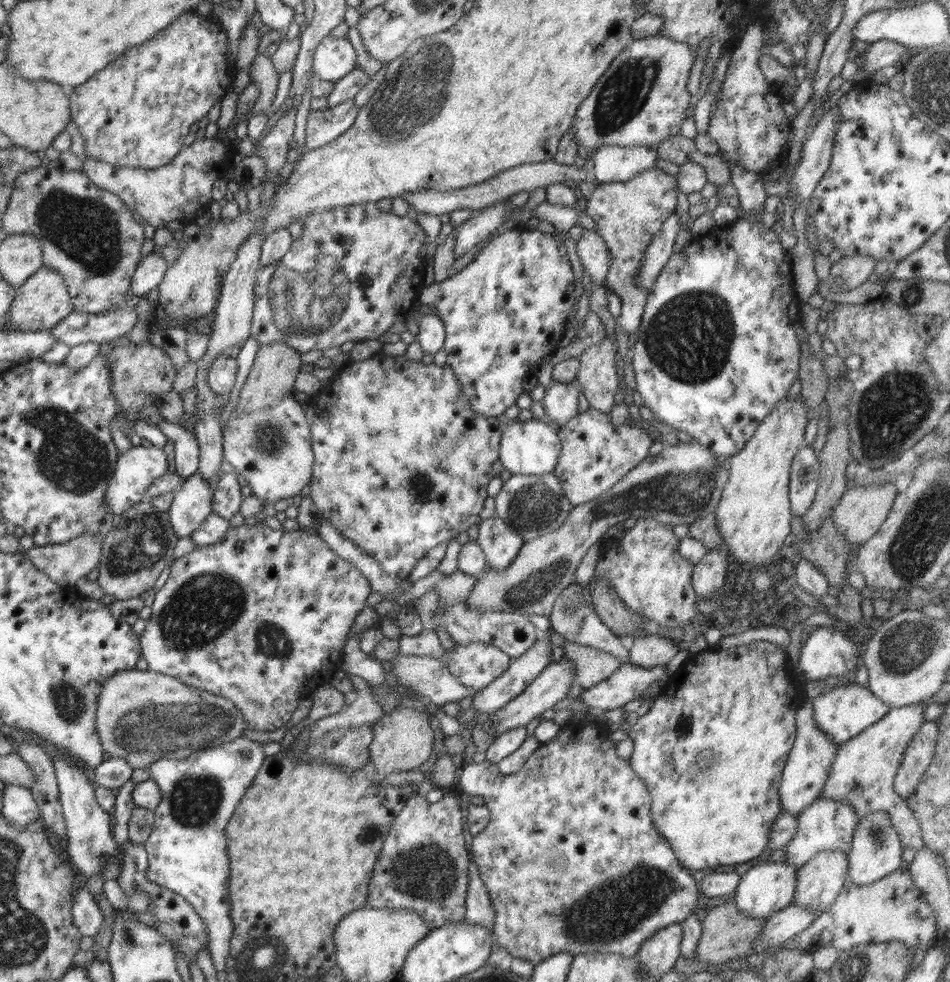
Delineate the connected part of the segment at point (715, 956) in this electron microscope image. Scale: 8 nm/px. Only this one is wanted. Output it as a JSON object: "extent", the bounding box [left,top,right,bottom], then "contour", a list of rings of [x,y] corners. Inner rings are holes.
{"extent":[696,901,765,966],"contour":[[[728,901],[716,907],[711,907],[702,922],[701,939],[699,940],[696,958],[706,960],[716,966],[727,960],[736,960],[753,954],[753,944],[762,933],[765,920],[748,920],[734,901]]]}

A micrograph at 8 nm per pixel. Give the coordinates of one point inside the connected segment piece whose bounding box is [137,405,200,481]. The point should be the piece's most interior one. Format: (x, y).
(186, 449)

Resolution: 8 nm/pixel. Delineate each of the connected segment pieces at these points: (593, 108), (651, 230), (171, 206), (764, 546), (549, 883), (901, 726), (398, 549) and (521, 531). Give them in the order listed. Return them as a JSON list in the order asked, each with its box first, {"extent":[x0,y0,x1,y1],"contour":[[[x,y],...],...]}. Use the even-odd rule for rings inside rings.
[{"extent":[569,36,695,150],"contour":[[[650,36],[640,40],[633,40],[606,69],[606,72],[598,79],[592,87],[590,94],[580,103],[569,132],[573,132],[577,144],[581,144],[588,150],[596,150],[600,147],[610,146],[647,146],[658,148],[663,140],[671,136],[681,134],[681,126],[687,119],[686,112],[692,105],[691,94],[686,89],[686,83],[695,54],[692,48],[668,40],[665,36]]]},{"extent":[585,168,678,335],"contour":[[[655,168],[654,170],[640,172],[626,182],[618,181],[617,183],[596,185],[594,191],[587,198],[585,213],[596,222],[593,229],[604,239],[606,246],[609,248],[609,254],[611,254],[608,274],[605,276],[603,285],[610,288],[614,294],[621,298],[621,312],[617,317],[617,322],[628,335],[638,332],[647,303],[648,291],[637,285],[637,274],[653,236],[662,228],[663,222],[675,212],[676,194],[678,194],[677,181],[674,176]]]},{"extent":[82,139,233,228],"contour":[[[196,139],[168,163],[154,170],[142,168],[122,168],[86,157],[82,170],[98,188],[119,195],[134,213],[140,214],[144,222],[162,228],[171,220],[195,222],[199,208],[208,209],[215,191],[216,181],[220,180],[220,166],[228,166],[233,149],[227,148],[222,141]]]},{"extent":[714,396,810,568],"contour":[[[787,396],[782,398],[760,422],[756,434],[742,451],[726,460],[729,479],[714,514],[720,536],[738,564],[751,568],[768,564],[778,557],[786,536],[791,533],[789,476],[794,456],[805,446],[804,434],[810,420],[807,416],[801,398],[794,401],[788,400]]]},{"extent":[456,718,699,965],"contour":[[[570,718],[570,726],[563,724],[559,735],[541,743],[539,747],[525,760],[522,768],[514,774],[504,775],[497,770],[497,763],[488,759],[480,763],[470,763],[462,770],[458,787],[456,790],[463,796],[467,794],[482,796],[484,803],[490,811],[489,825],[472,839],[471,855],[477,865],[479,878],[486,886],[491,898],[495,916],[494,926],[495,942],[502,945],[513,957],[523,958],[537,965],[549,956],[559,952],[570,953],[573,957],[582,953],[614,953],[633,957],[639,951],[642,943],[650,938],[655,932],[668,927],[670,924],[682,923],[688,916],[694,914],[699,897],[698,877],[692,872],[682,868],[676,860],[670,845],[666,839],[656,830],[651,817],[651,796],[646,785],[634,772],[629,761],[622,760],[616,752],[617,743],[612,741],[610,736],[598,734],[592,740],[582,740],[582,732],[588,732],[592,736],[594,724],[585,722],[584,719]],[[576,728],[576,736],[570,738],[566,744],[568,730]]]},{"extent":[820,703,925,852],"contour":[[[922,703],[892,708],[878,722],[840,744],[820,794],[825,799],[850,803],[855,808],[857,824],[870,813],[888,813],[903,848],[910,846],[917,852],[924,847],[918,819],[908,806],[907,799],[896,794],[893,782],[901,768],[906,747],[925,723],[924,711],[925,705]]]},{"extent":[304,350,503,578],"contour":[[[382,350],[364,361],[355,361],[340,368],[338,376],[324,386],[318,394],[312,394],[305,405],[304,414],[310,427],[310,442],[314,454],[314,468],[311,482],[304,493],[309,496],[317,508],[317,518],[326,520],[347,539],[356,543],[368,553],[390,576],[407,578],[418,561],[435,546],[456,539],[460,532],[467,531],[480,521],[480,513],[487,498],[487,486],[492,475],[492,464],[499,459],[499,444],[503,428],[495,418],[484,418],[472,412],[468,406],[460,382],[447,365],[439,366],[430,359],[426,361],[410,360],[406,355],[387,355]]]},{"extent":[495,473,573,541],"contour":[[[513,473],[495,496],[495,504],[495,515],[516,531],[524,541],[541,537],[565,526],[568,514],[573,508],[573,504],[566,498],[560,481],[553,473],[543,475]]]}]

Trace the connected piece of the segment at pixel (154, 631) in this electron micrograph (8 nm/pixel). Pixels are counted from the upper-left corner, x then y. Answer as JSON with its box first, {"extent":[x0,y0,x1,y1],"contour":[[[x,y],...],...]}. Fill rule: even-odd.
{"extent":[139,519,373,731],"contour":[[[264,519],[255,526],[230,527],[220,542],[197,546],[188,555],[174,560],[170,570],[165,584],[160,590],[154,591],[151,617],[139,637],[141,656],[146,659],[148,668],[154,672],[173,676],[188,686],[224,696],[225,699],[232,701],[249,724],[248,728],[257,731],[285,727],[294,710],[298,708],[297,703],[301,697],[310,696],[316,687],[333,682],[338,677],[343,650],[348,642],[348,632],[354,624],[354,618],[366,606],[366,598],[373,591],[362,573],[351,562],[340,558],[319,535],[311,535],[305,530],[272,529],[267,526]]]}

